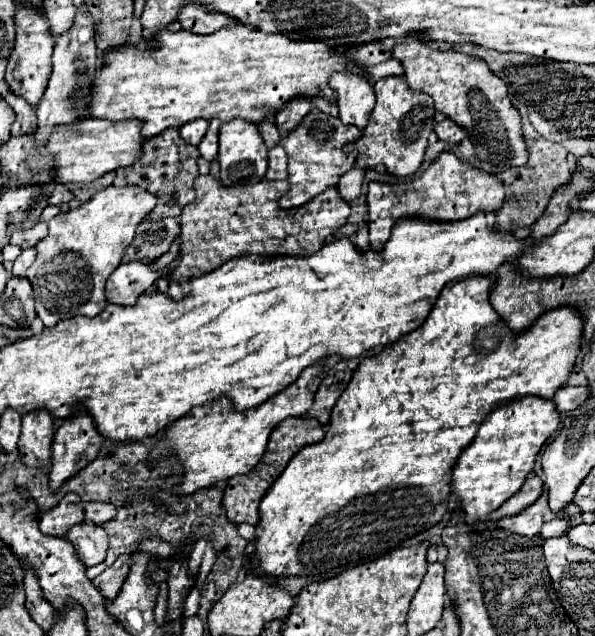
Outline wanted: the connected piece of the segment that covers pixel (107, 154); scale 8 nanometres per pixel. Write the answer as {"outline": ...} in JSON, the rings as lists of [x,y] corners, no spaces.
{"outline":[[[88,118],[82,122],[74,122],[68,126],[54,128],[48,148],[56,154],[56,182],[72,184],[72,182],[92,182],[106,172],[114,172],[124,166],[132,166],[142,156],[142,146],[148,140],[140,134],[142,120],[98,120]]]}

